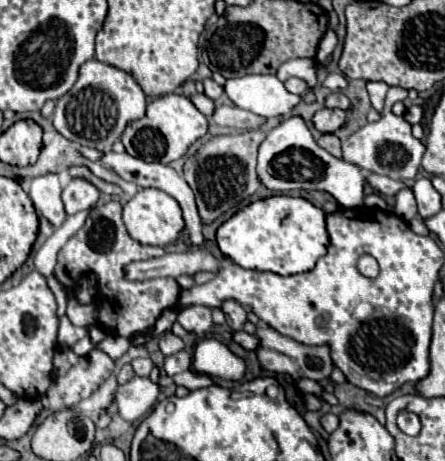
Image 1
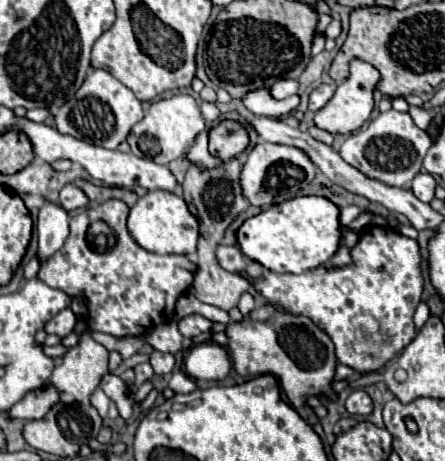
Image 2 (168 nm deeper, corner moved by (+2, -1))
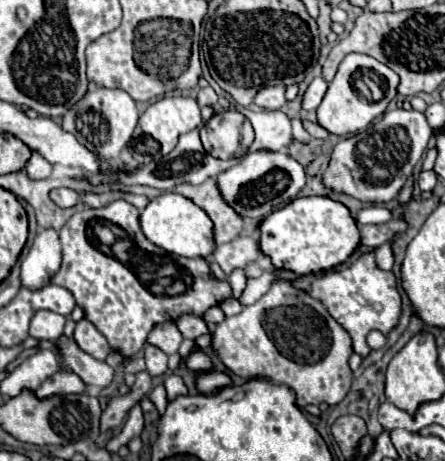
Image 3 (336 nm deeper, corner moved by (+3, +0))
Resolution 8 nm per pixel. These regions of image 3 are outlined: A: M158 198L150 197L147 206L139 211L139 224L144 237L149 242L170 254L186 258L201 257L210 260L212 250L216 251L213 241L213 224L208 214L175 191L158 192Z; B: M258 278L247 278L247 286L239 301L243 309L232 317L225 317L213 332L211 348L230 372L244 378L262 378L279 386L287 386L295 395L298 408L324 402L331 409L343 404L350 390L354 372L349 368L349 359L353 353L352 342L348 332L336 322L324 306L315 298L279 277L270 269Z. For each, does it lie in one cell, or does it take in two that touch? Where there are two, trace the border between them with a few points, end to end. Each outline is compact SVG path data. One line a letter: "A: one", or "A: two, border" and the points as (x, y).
A: one
B: two, border (278, 276), (271, 283), (267, 291), (258, 299), (248, 305), (243, 305)

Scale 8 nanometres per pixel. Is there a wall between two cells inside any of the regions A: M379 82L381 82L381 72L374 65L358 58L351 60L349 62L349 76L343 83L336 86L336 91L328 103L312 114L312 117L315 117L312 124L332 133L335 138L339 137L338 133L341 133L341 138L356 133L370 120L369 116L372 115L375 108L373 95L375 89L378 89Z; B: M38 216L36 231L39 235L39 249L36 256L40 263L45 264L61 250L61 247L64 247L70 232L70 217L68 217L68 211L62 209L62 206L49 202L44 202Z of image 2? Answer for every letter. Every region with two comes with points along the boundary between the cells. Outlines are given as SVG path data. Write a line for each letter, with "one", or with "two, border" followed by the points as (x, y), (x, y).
A: one
B: one

